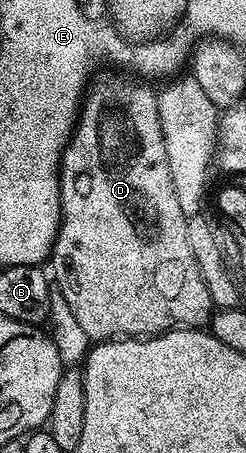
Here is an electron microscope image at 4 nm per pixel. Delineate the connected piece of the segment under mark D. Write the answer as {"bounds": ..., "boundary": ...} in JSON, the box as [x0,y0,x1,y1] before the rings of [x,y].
{"bounds":[48,73,212,341],"boundary":[[[126,73],[118,74],[122,75],[102,75],[98,80],[95,78],[89,84],[74,133],[62,153],[58,173],[62,222],[58,225],[58,236],[48,260],[53,282],[60,293],[64,295],[65,301],[68,301],[68,306],[72,309],[72,314],[76,317],[78,324],[92,341],[158,335],[162,331],[172,331],[176,327],[205,328],[209,324],[212,314],[210,294],[208,285],[204,285],[204,277],[200,277],[200,269],[192,257],[192,249],[188,249],[188,233],[186,232],[188,217],[176,202],[176,189],[172,189],[172,173],[168,173],[168,153],[164,153],[164,133],[160,129],[158,96],[155,88],[150,88],[153,86],[149,82],[138,77],[131,77]]]}

